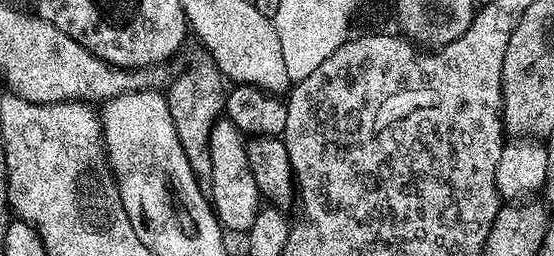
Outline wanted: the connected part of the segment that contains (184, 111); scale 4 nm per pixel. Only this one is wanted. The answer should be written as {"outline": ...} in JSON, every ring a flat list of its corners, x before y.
{"outline":[[203,59,190,65,177,80,175,77,171,81,166,90,166,99,174,130,178,130,178,142,182,142,182,150,186,150,186,162,190,164,190,170,196,175,200,187,208,190,212,186,210,134,224,111,226,81,211,59]]}

